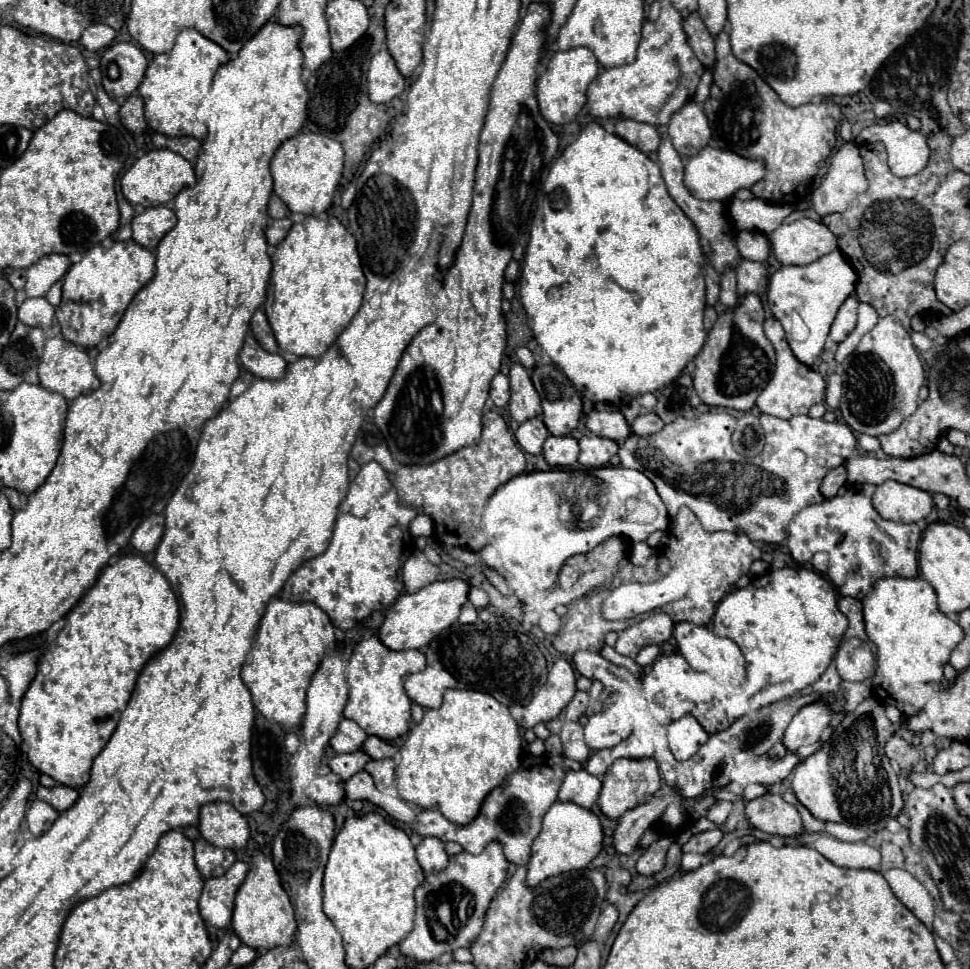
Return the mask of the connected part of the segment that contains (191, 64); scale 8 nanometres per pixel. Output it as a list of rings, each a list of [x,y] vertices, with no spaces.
[[[195,28],[181,30],[175,46],[169,54],[157,54],[145,72],[137,92],[143,98],[147,124],[167,136],[191,134],[203,140],[208,134],[206,126],[209,114],[211,82],[219,66],[229,62],[229,54],[217,44],[199,34]]]

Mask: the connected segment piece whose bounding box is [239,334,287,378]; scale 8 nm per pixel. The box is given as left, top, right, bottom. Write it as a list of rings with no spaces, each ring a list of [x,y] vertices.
[[[247,334],[245,344],[239,352],[239,362],[259,378],[283,378],[287,366],[281,356],[263,350],[263,346],[259,346],[259,340],[253,334]]]

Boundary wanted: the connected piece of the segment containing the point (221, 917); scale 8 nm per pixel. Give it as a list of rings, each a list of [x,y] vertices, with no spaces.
[[[237,860],[223,876],[205,880],[203,894],[199,898],[199,912],[207,924],[225,928],[231,922],[235,892],[243,882],[247,870],[249,866],[243,860]]]

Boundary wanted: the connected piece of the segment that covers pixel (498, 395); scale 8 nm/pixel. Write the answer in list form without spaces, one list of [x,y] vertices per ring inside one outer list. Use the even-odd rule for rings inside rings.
[[[495,374],[495,378],[491,380],[491,400],[497,406],[507,406],[509,402],[509,378],[505,374]]]

